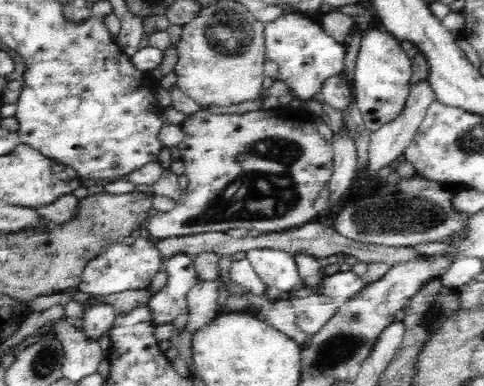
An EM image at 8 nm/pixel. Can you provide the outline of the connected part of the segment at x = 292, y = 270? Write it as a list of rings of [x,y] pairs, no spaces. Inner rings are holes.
[[[252,249],[246,258],[266,286],[288,293],[300,287],[297,261],[290,253],[277,249]]]

